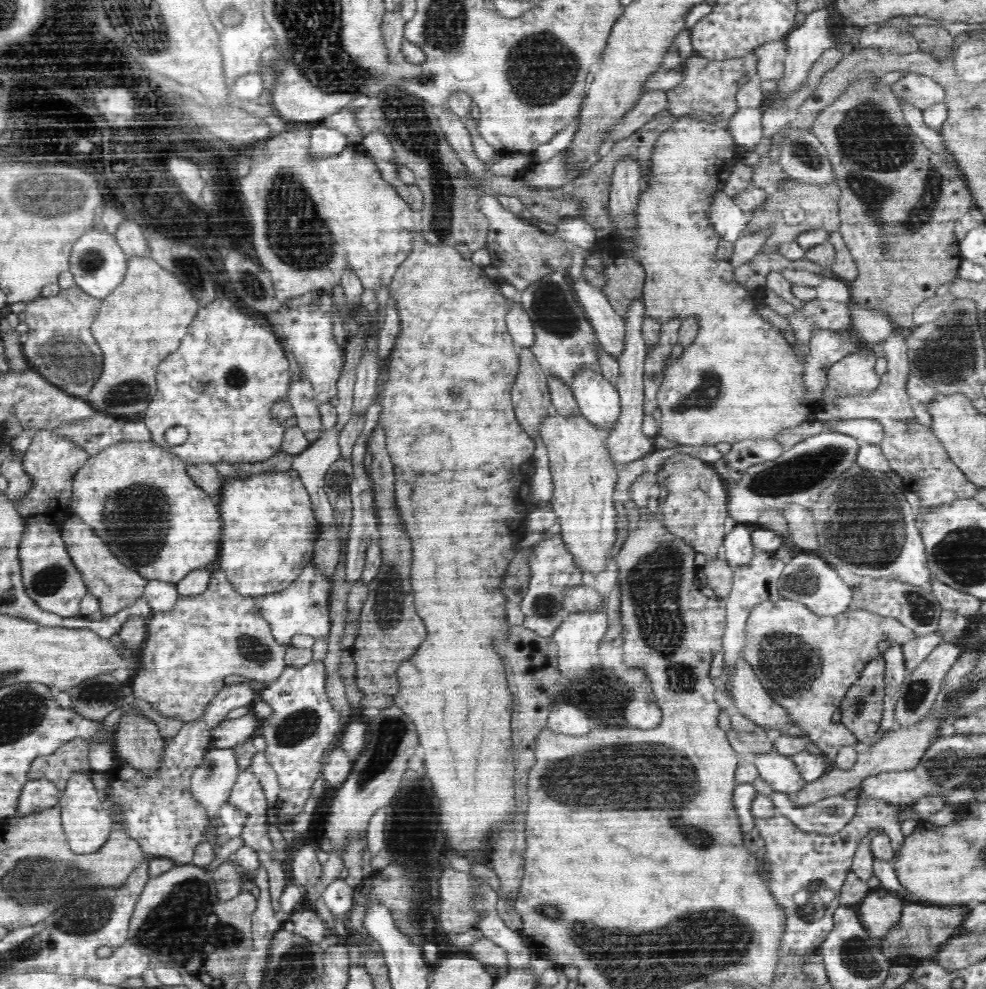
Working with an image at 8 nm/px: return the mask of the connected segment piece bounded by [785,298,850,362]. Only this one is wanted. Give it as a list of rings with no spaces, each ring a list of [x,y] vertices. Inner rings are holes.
[[[809,300],[793,313],[785,316],[796,338],[796,344],[791,345],[791,352],[797,360],[804,362],[809,354],[813,335],[818,330],[834,331],[843,334],[850,329],[849,310],[834,300]]]

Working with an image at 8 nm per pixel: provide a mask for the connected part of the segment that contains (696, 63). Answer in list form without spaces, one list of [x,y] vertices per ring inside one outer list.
[[[753,52],[736,59],[715,61],[693,54],[680,66],[683,78],[679,84],[665,90],[669,100],[667,110],[675,118],[691,116],[691,110],[703,110],[716,120],[729,120],[738,109],[736,95],[740,87],[757,74],[757,64],[757,54]]]

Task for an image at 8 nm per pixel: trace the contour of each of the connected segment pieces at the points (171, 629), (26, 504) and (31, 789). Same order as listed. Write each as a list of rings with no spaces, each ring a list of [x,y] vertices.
[[[212,568],[208,586],[202,594],[179,594],[171,609],[152,614],[152,620],[148,622],[148,638],[139,650],[140,666],[132,678],[131,690],[134,691],[134,698],[145,700],[166,717],[178,716],[184,723],[194,721],[223,687],[226,676],[238,674],[248,681],[254,679],[264,684],[275,681],[287,667],[287,647],[275,641],[270,625],[256,610],[254,597],[238,594],[230,586],[225,572]]]
[[[36,430],[32,434],[31,442],[31,446],[24,454],[22,465],[26,469],[26,474],[32,477],[32,486],[21,499],[21,503],[14,507],[20,513],[25,528],[32,522],[45,521],[59,528],[61,532],[61,525],[73,515],[67,506],[71,499],[71,480],[90,456],[74,442],[58,436],[52,430]]]
[[[48,779],[29,780],[21,790],[16,816],[48,810],[60,803],[62,793]]]

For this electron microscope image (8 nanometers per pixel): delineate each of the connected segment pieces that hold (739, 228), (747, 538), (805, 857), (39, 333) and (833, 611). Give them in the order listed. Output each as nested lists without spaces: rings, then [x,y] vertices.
[[[724,191],[713,194],[712,204],[707,213],[716,234],[728,242],[734,243],[742,236],[743,229],[747,229],[749,214],[738,208],[738,205]]]
[[[737,523],[726,533],[721,556],[726,558],[732,568],[747,565],[754,556],[755,548],[751,536],[755,528],[752,525]]]
[[[865,802],[858,814],[840,832],[831,835],[801,831],[778,810],[767,819],[755,817],[756,830],[765,842],[765,870],[770,875],[766,882],[768,891],[784,909],[788,920],[779,943],[779,958],[790,954],[805,956],[819,952],[821,944],[833,928],[834,910],[841,906],[839,895],[851,872],[860,840],[870,830],[878,828],[889,836],[895,853],[904,844],[905,836],[900,831],[900,824],[904,821],[900,818],[903,812],[884,802]]]
[[[76,284],[61,289],[56,296],[40,296],[26,302],[28,340],[24,346],[24,356],[34,358],[28,362],[43,379],[72,397],[84,398],[89,394],[94,376],[98,376],[98,368],[102,368],[102,350],[90,334],[90,326],[100,306],[102,300],[84,292]]]
[[[802,551],[785,564],[782,578],[778,582],[778,590],[782,599],[798,601],[808,606],[818,616],[836,616],[844,612],[852,602],[853,587],[846,585],[838,575],[838,571],[819,553]]]

